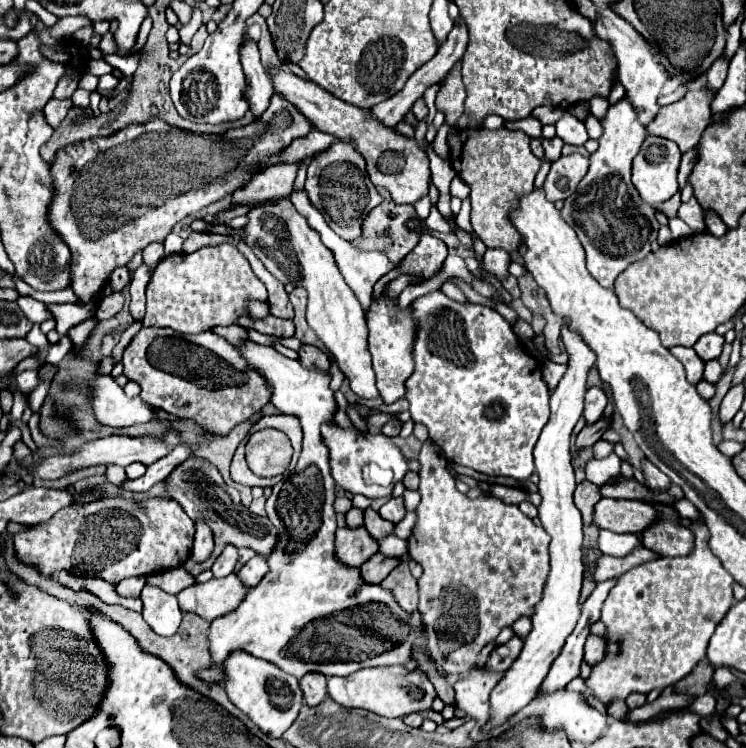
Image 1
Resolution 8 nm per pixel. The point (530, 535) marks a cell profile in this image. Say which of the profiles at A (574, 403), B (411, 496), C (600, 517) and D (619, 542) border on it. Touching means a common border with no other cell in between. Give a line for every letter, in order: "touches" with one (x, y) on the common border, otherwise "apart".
A: touches (548, 568)
B: touches (420, 500)
C: apart
D: apart

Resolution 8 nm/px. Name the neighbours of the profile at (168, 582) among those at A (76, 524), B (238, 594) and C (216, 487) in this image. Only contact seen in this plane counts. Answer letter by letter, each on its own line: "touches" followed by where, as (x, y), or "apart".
A: touches (164, 570)
B: touches (185, 587)
C: touches (188, 572)

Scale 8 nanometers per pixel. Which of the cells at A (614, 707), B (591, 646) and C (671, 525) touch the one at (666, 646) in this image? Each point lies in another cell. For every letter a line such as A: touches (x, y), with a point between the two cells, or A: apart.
A: touches (614, 698)
B: touches (605, 653)
C: touches (682, 555)

